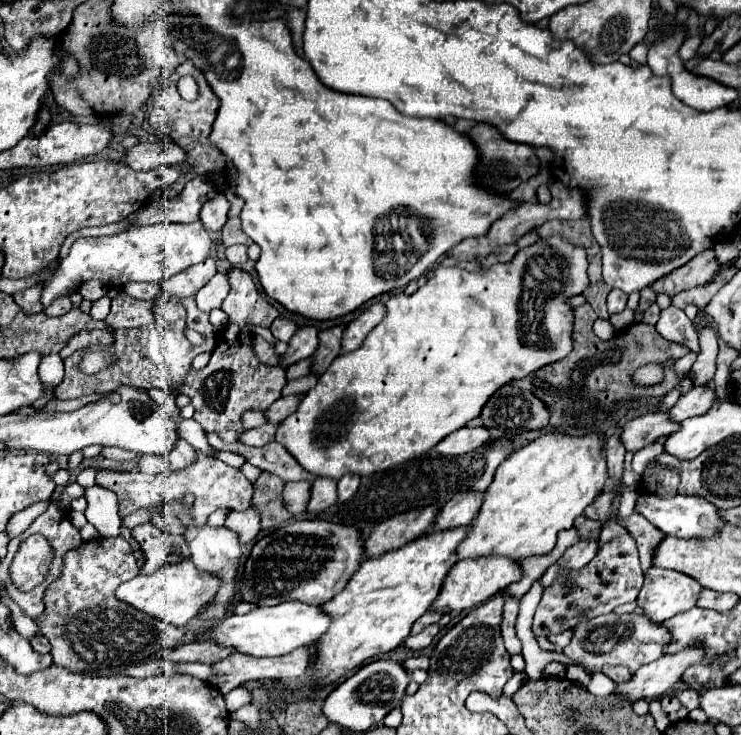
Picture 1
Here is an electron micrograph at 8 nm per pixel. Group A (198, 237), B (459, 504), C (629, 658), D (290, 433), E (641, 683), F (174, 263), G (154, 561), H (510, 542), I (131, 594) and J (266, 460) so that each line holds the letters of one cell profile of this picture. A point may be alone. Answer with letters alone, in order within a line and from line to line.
A F
B
C
D
E
G
H
I
J

